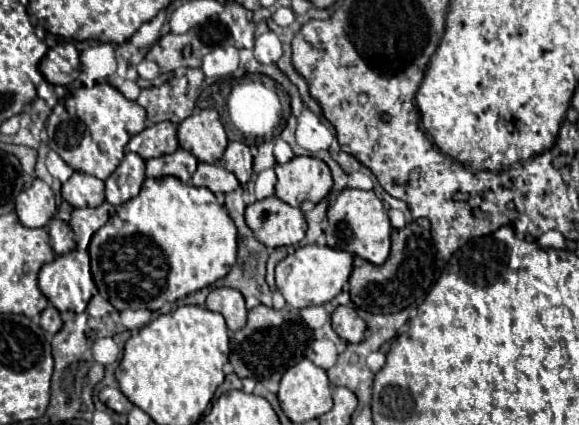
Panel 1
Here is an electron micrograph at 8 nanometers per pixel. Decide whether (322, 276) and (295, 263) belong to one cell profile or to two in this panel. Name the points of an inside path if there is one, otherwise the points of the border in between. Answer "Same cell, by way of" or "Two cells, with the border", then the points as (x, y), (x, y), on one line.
Same cell, by way of (315, 269), (306, 267)

